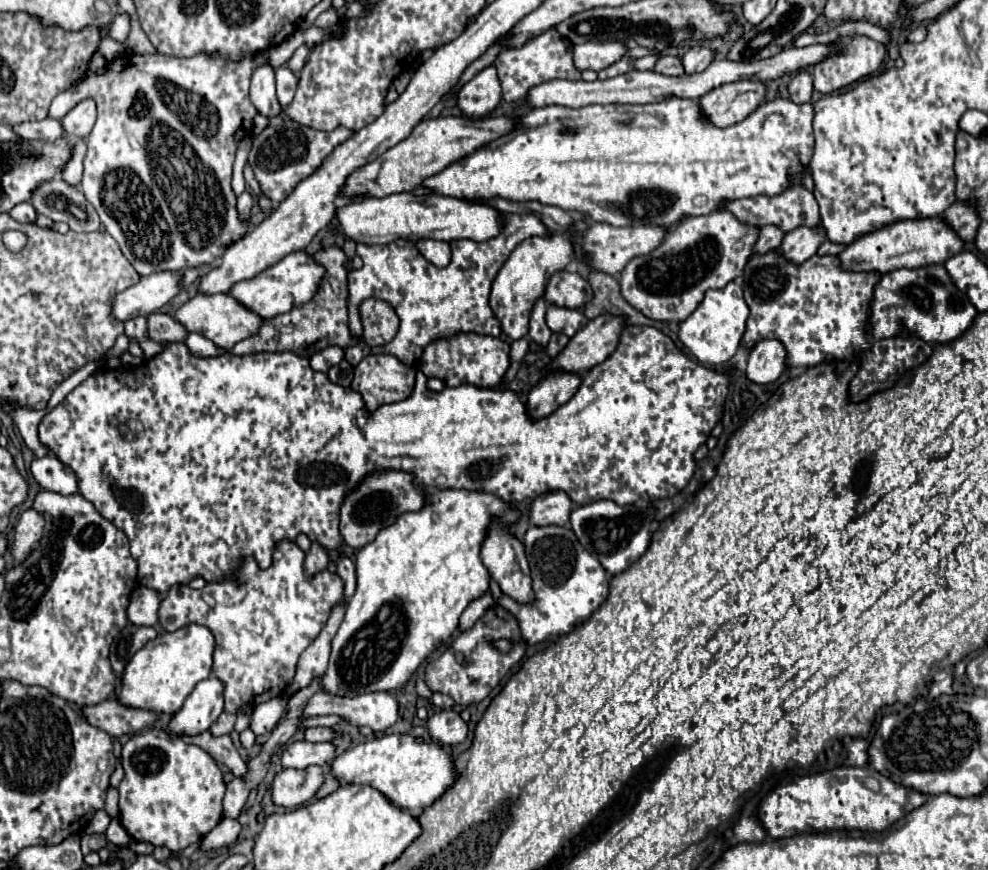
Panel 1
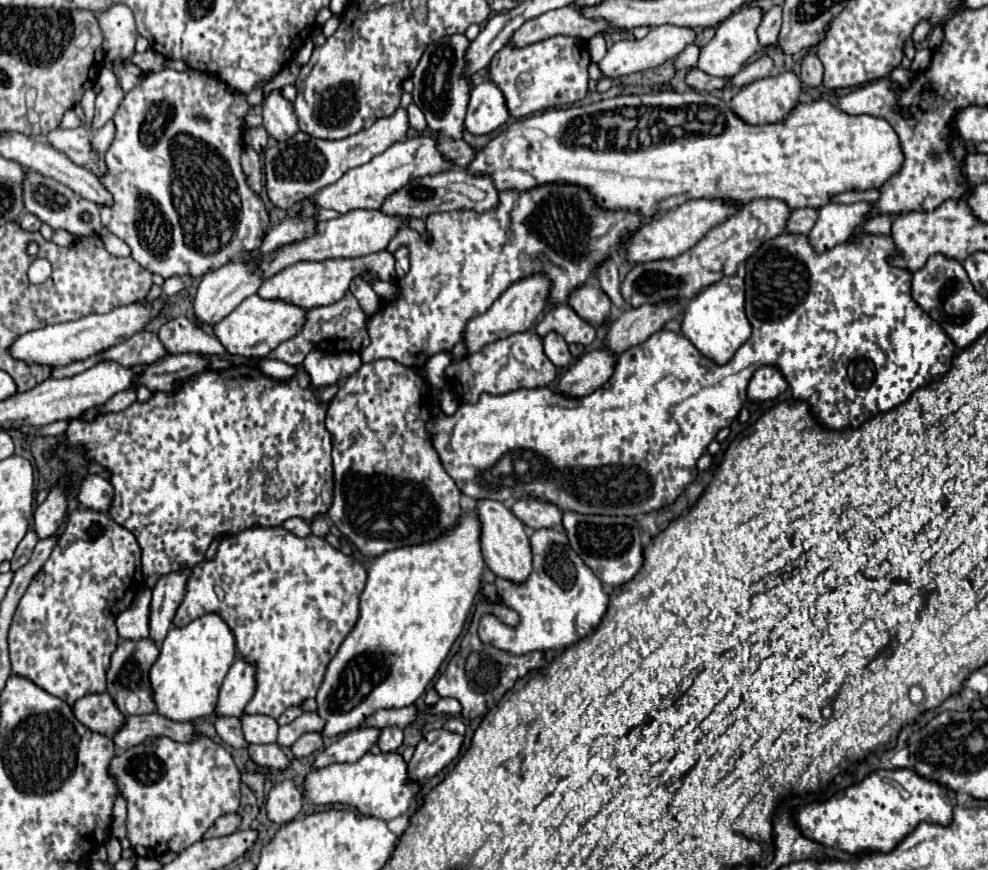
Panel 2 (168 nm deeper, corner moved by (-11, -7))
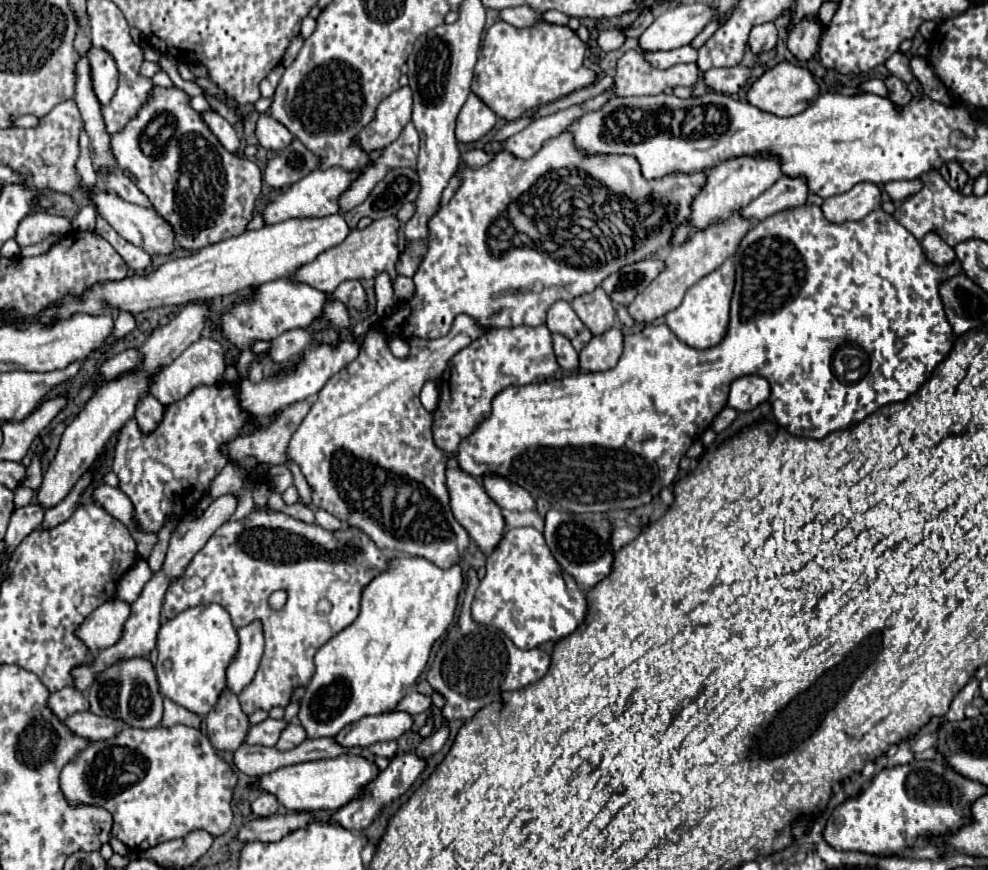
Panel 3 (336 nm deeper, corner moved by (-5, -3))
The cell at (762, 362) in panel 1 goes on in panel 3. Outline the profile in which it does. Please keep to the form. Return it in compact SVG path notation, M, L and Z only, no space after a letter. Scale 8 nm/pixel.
M742 376L730 384L728 406L736 412L748 412L768 400L770 386L760 376Z

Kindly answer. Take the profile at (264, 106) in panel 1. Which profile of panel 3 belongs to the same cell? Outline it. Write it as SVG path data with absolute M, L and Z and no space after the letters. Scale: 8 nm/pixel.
M260 114L260 120L256 124L256 138L262 148L272 152L280 152L282 148L286 148L286 144L290 144L290 140L294 140L288 128L270 118L268 114Z

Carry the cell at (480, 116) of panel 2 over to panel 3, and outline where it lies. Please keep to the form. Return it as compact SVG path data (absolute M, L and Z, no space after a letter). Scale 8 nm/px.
M470 94L466 104L462 106L462 112L458 114L456 124L456 136L462 144L472 144L484 138L496 124L496 114L476 96Z

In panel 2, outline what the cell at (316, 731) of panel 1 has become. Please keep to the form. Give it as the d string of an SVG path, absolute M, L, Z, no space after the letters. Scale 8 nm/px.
M308 732L308 734L300 736L294 742L292 752L294 752L296 758L304 758L304 756L310 756L312 752L322 750L322 744L324 744L324 740L322 740L322 734L320 732Z

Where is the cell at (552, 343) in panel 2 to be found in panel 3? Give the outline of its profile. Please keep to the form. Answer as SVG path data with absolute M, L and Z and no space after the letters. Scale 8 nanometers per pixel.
M554 334L552 338L554 338L554 352L556 352L560 368L576 372L578 370L578 352L572 348L570 340L564 336L558 336L558 334Z

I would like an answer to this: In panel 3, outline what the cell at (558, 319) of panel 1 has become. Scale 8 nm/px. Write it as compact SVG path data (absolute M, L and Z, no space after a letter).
M564 300L556 302L550 310L548 310L548 320L546 320L546 326L550 328L550 332L554 334L562 334L566 338L574 338L582 328L582 320L576 316L576 312L572 310L572 306Z

